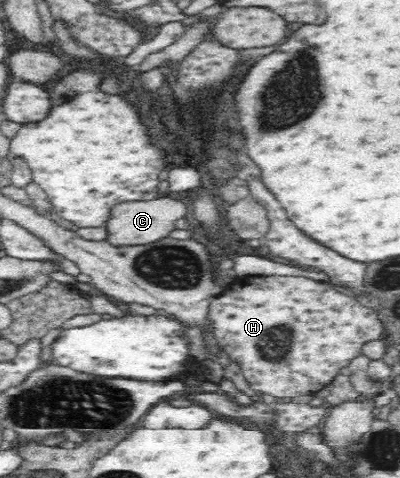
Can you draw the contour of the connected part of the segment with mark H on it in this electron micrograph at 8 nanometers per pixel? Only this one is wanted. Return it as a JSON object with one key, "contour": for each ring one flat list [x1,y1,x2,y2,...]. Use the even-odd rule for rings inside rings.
{"contour":[[237,277,233,280,234,283,230,283,228,291,224,295,220,295,218,299,214,299,209,305,208,318,213,325,213,332,219,346,225,351,230,359,236,361,241,370,245,380,249,383,250,387,256,392,262,393,264,396,271,397,273,399,290,399,292,397,298,397,299,395,313,394,320,391,333,380,333,378,339,374,339,370,342,367,346,367,347,363,350,363,356,355,362,354,362,347,370,341,378,340,382,335,384,329,382,322,376,315,376,312,369,306,363,306,358,303,358,300,350,297,346,293,346,289,334,289,336,287,330,281,316,281,313,279,306,279,306,277,244,277,240,279]]}

